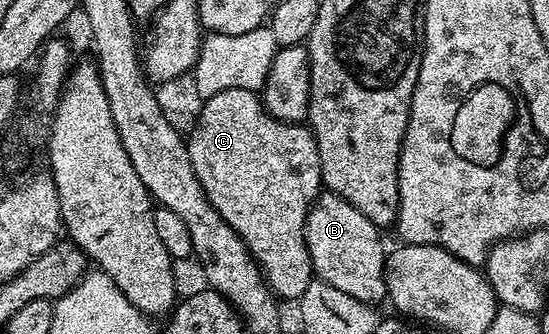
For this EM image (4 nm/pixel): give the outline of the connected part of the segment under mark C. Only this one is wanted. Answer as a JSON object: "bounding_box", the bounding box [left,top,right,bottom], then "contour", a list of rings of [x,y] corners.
{"bounding_box":[187,89,323,301],"contour":[[[223,89],[223,93],[215,93],[211,98],[204,100],[202,112],[199,113],[198,120],[195,121],[194,129],[187,135],[187,146],[189,148],[189,156],[191,157],[191,165],[195,169],[195,177],[199,177],[199,185],[205,190],[211,205],[221,214],[223,221],[235,233],[239,233],[239,237],[247,245],[249,254],[253,256],[253,260],[261,268],[261,273],[265,276],[265,282],[269,284],[273,294],[281,301],[285,301],[285,299],[300,300],[301,294],[307,289],[307,285],[311,285],[315,278],[311,257],[309,256],[309,246],[305,240],[305,222],[309,216],[309,211],[313,207],[313,203],[323,191],[319,149],[312,131],[309,130],[308,126],[300,123],[285,123],[281,119],[271,117],[271,113],[265,109],[262,96],[256,91]]]}

